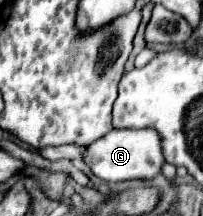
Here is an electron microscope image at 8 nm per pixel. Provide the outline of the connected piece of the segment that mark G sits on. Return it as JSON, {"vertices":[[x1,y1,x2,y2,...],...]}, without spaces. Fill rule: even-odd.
{"vertices":[[110,130,106,136,88,144,84,154,90,170,106,182,126,182,126,180,152,180,162,172,166,158,162,156,160,136,154,130]]}

